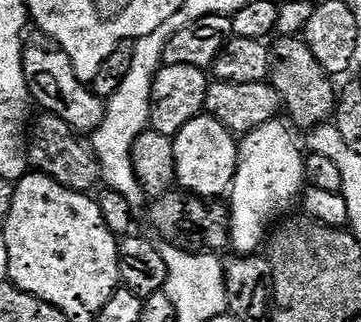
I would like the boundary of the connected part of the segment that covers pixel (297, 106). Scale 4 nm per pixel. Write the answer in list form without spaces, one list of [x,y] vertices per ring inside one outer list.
[[[276,36],[270,42],[271,72],[269,84],[279,93],[279,100],[285,113],[291,116],[292,126],[300,125],[303,131],[310,131],[316,125],[330,122],[334,118],[337,102],[337,87],[332,74],[326,73],[313,59],[313,51],[298,36]]]

